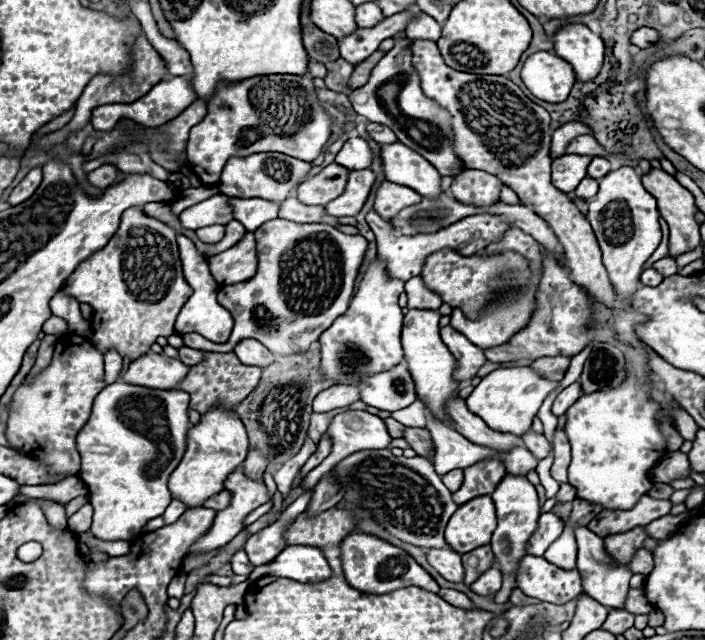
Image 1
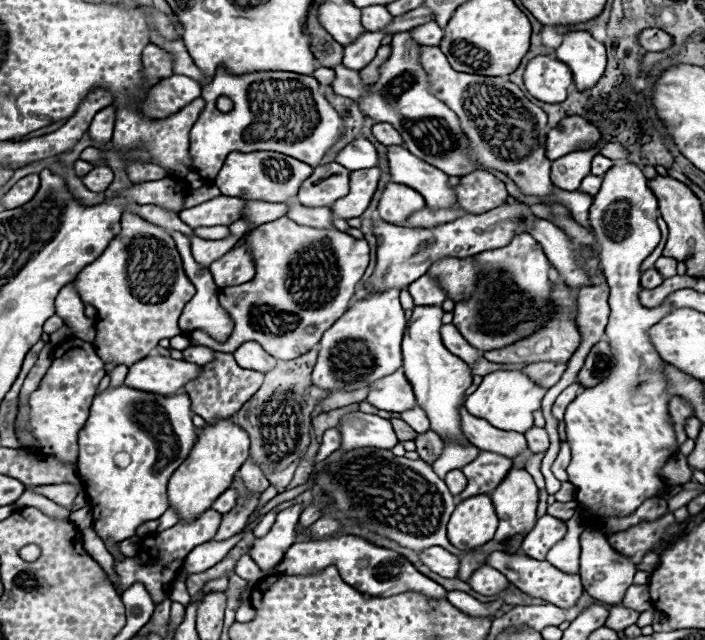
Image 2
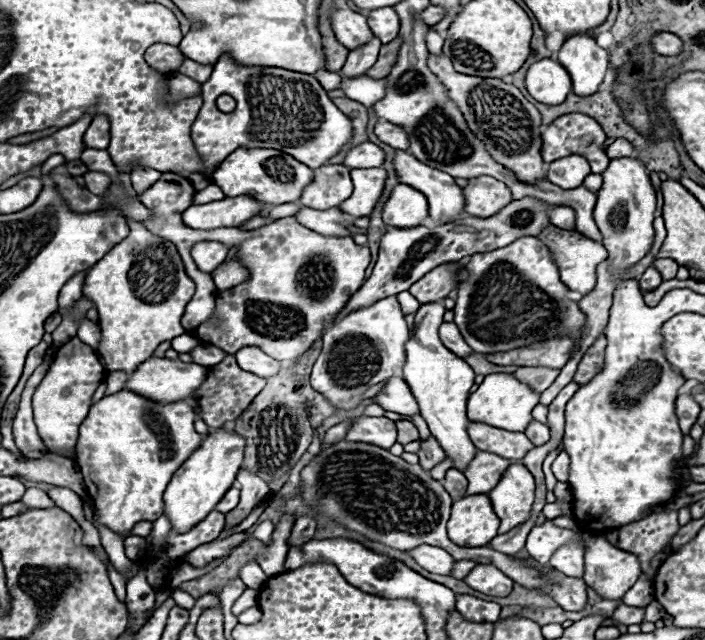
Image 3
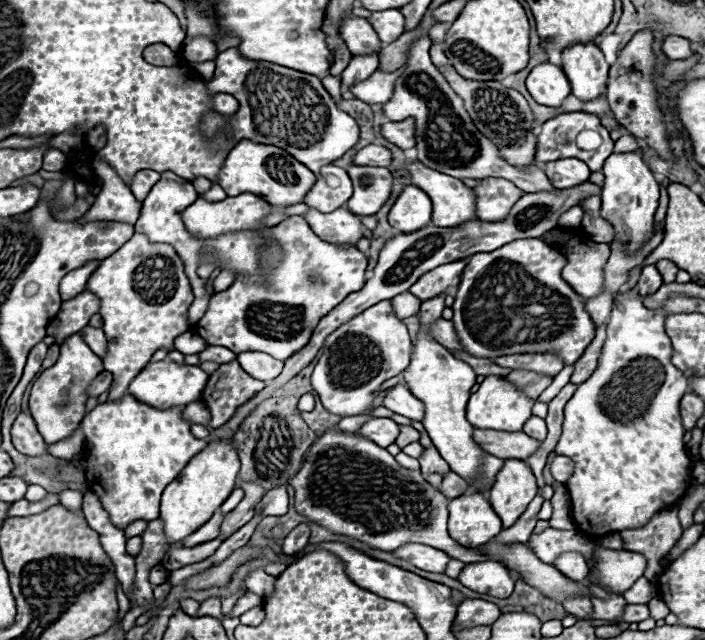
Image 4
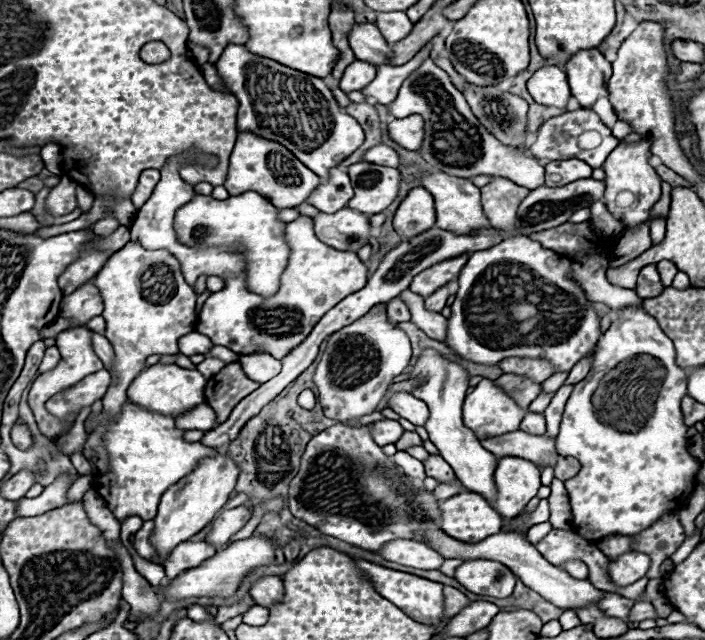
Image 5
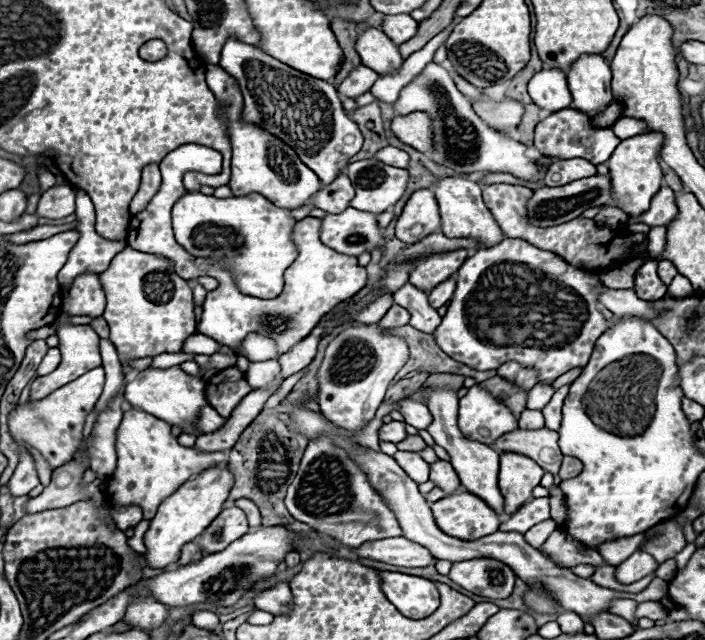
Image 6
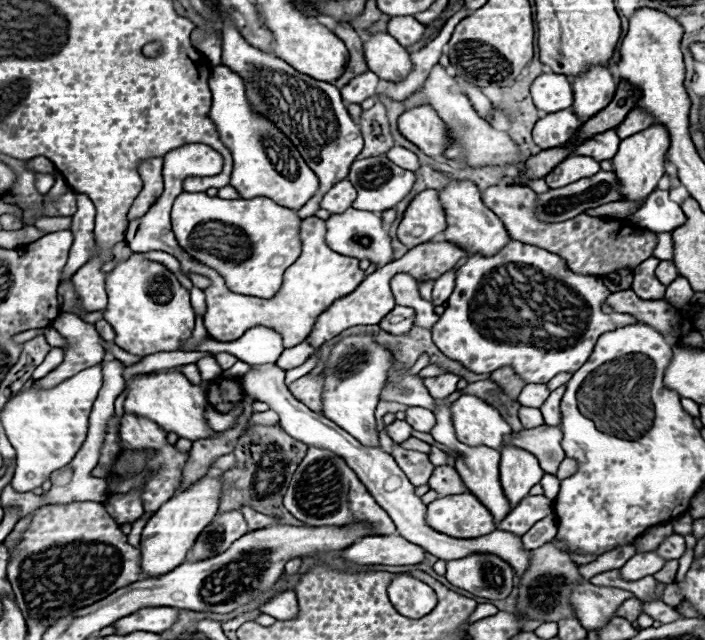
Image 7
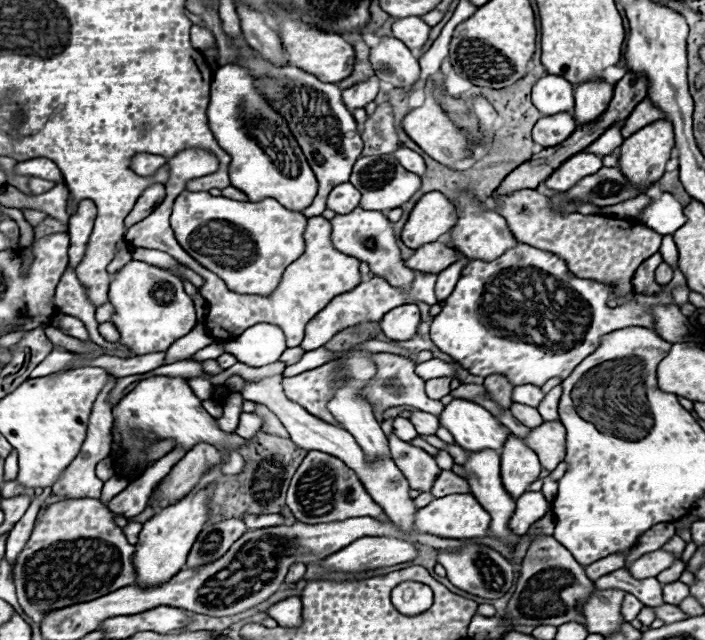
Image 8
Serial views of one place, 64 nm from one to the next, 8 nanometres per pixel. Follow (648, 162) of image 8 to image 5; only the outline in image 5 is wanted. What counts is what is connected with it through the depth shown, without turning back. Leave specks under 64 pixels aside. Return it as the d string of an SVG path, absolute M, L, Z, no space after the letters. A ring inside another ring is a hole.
M640 140L638 144L628 144L628 146L618 146L608 160L604 162L604 172L606 172L606 192L604 192L604 202L608 204L608 212L612 216L620 218L624 228L638 228L640 224L648 224L650 212L654 204L660 200L660 180L656 170L648 164L648 150L650 150L650 140ZM630 196L628 204L622 204L622 198Z

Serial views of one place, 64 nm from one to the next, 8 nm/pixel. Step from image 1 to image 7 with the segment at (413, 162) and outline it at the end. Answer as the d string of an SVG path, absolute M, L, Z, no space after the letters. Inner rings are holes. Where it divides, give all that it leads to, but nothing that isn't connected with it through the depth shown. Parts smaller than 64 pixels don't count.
M454 180L446 188L438 190L438 198L446 210L448 228L444 230L444 236L448 242L458 244L468 254L484 254L484 256L492 256L500 248L504 248L504 244L508 244L510 236L508 236L502 220L490 208L484 206L484 202L480 200L480 190L476 188L474 182Z

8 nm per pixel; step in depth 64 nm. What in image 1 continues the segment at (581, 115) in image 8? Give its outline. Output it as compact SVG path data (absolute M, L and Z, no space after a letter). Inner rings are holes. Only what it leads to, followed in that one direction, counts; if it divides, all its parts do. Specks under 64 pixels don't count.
M564 24L554 34L554 52L572 64L576 78L592 80L604 60L604 44L584 24Z

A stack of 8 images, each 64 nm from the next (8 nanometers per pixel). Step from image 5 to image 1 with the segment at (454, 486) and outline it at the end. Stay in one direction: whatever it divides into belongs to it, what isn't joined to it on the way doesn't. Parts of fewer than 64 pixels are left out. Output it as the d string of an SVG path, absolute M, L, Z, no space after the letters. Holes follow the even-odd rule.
M452 470L452 472L448 472L446 476L442 476L442 480L444 480L444 486L446 486L450 492L454 492L454 490L462 484L462 470Z

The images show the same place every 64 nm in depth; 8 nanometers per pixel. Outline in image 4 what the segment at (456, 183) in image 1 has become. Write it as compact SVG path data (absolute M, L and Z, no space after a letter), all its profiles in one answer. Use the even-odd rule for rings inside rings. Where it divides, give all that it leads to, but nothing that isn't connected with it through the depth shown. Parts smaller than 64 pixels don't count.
M484 178L474 186L476 196L476 216L486 222L504 220L512 204L522 196L522 192L508 180Z

